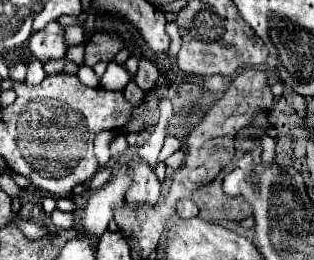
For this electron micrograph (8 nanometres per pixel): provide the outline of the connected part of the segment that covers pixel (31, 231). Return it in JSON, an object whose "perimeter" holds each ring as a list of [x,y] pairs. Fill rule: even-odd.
{"perimeter":[[[18,221],[18,227],[22,229],[22,233],[30,239],[40,239],[42,235],[46,235],[46,231],[42,229],[42,225],[34,223],[34,221]]]}

